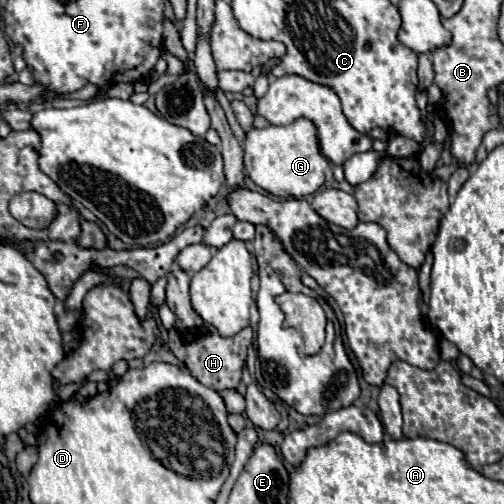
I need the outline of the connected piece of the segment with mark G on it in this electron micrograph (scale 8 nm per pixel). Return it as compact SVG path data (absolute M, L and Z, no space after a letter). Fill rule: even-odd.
M296 119L290 125L270 125L266 129L252 129L244 141L244 169L246 175L264 191L288 199L306 197L324 185L324 171L328 159L320 153L316 127L308 119Z

